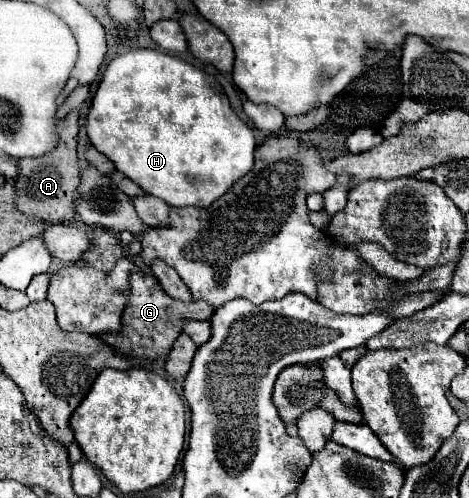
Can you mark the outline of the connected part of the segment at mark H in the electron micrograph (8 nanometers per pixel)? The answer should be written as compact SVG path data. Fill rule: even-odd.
M151 48L129 50L109 62L87 114L87 136L91 144L105 154L121 174L141 186L145 194L179 208L211 206L253 166L255 136L233 112L217 78L177 56Z

